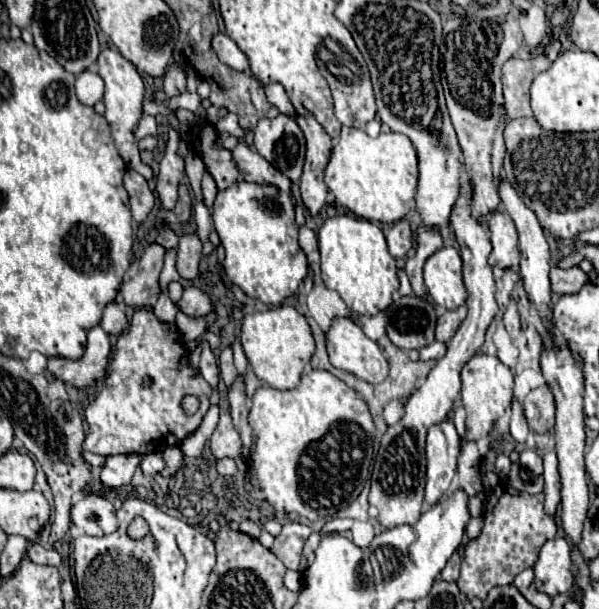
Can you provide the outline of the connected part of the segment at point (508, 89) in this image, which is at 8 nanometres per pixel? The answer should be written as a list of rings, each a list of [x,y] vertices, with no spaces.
[[[539,55],[535,59],[509,59],[503,65],[503,95],[505,95],[505,111],[507,119],[519,119],[519,117],[531,117],[531,105],[529,105],[529,87],[533,83],[535,73],[541,73],[549,67],[549,61],[545,55]]]

